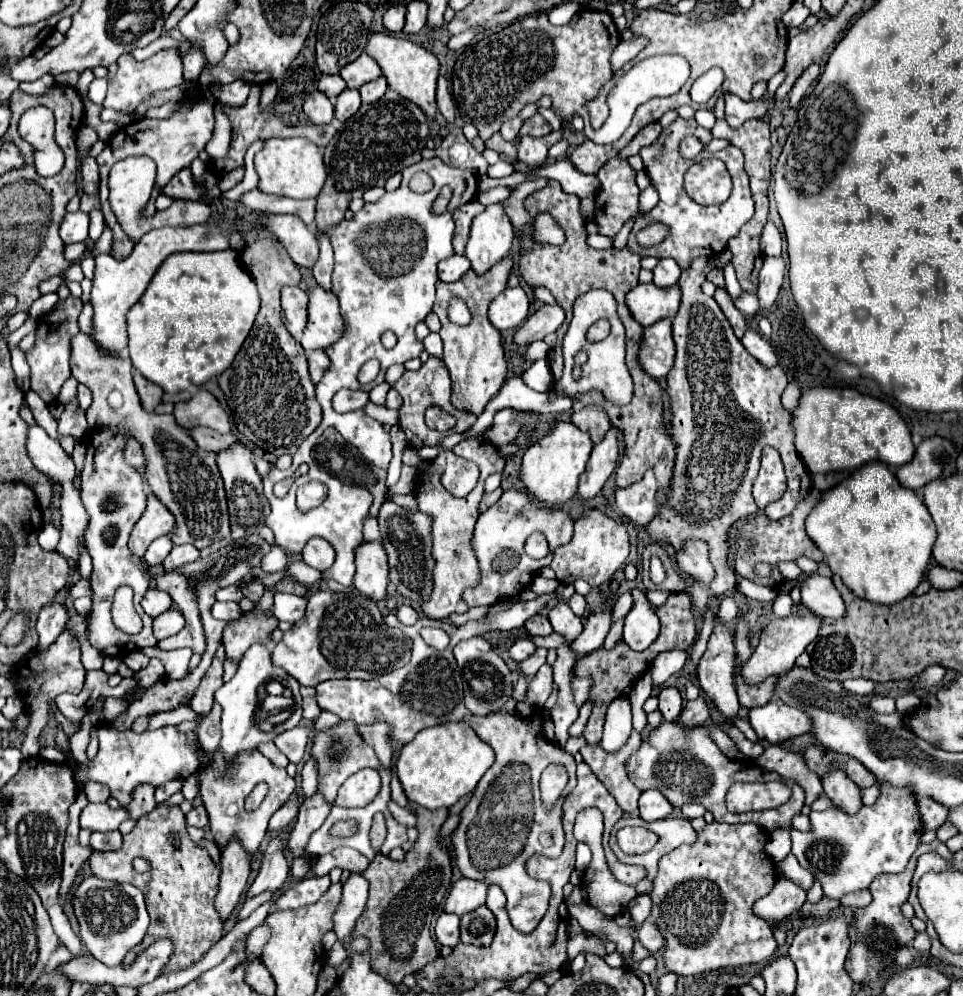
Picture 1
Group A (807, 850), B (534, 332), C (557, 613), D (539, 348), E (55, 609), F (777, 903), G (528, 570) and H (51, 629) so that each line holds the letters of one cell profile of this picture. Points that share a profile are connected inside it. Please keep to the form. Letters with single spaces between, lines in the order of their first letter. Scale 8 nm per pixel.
A
B
C
D
E H
F
G

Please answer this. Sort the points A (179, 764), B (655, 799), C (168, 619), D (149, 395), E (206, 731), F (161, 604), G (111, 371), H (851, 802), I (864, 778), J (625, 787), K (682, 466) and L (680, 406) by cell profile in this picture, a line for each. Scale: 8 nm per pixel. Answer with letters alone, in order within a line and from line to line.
A
B
C
D
E
F
G
H
I
J
K L

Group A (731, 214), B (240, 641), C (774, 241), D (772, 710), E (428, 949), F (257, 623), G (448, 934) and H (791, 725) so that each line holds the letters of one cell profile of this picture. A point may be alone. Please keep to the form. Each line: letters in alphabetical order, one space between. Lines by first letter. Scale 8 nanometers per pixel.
A
B F
C
D H
E
G

